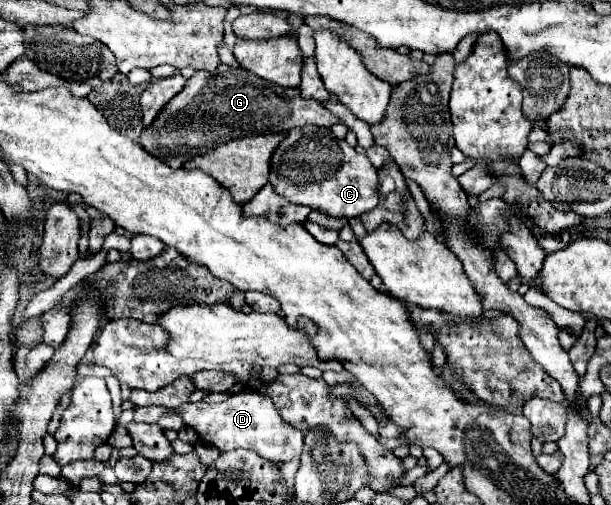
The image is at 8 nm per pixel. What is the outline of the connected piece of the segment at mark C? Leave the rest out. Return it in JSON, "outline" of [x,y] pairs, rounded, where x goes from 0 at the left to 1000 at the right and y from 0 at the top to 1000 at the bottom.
{"outline":[[[494,253],[471,257],[465,281],[455,285],[442,317],[439,364],[478,404],[494,404],[553,432],[589,428],[619,404],[619,337],[609,321],[563,277],[540,269],[498,273]]]}

